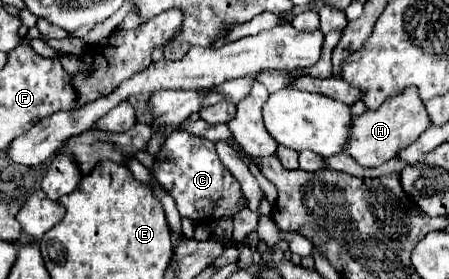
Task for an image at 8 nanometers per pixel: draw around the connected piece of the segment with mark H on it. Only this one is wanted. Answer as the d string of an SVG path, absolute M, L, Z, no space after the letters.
M407 87L403 93L385 99L385 103L377 111L365 111L359 117L351 119L349 139L343 147L343 153L351 155L361 167L379 167L385 161L397 157L401 149L417 141L417 137L429 127L429 117L425 115L425 107L417 95L415 87Z

